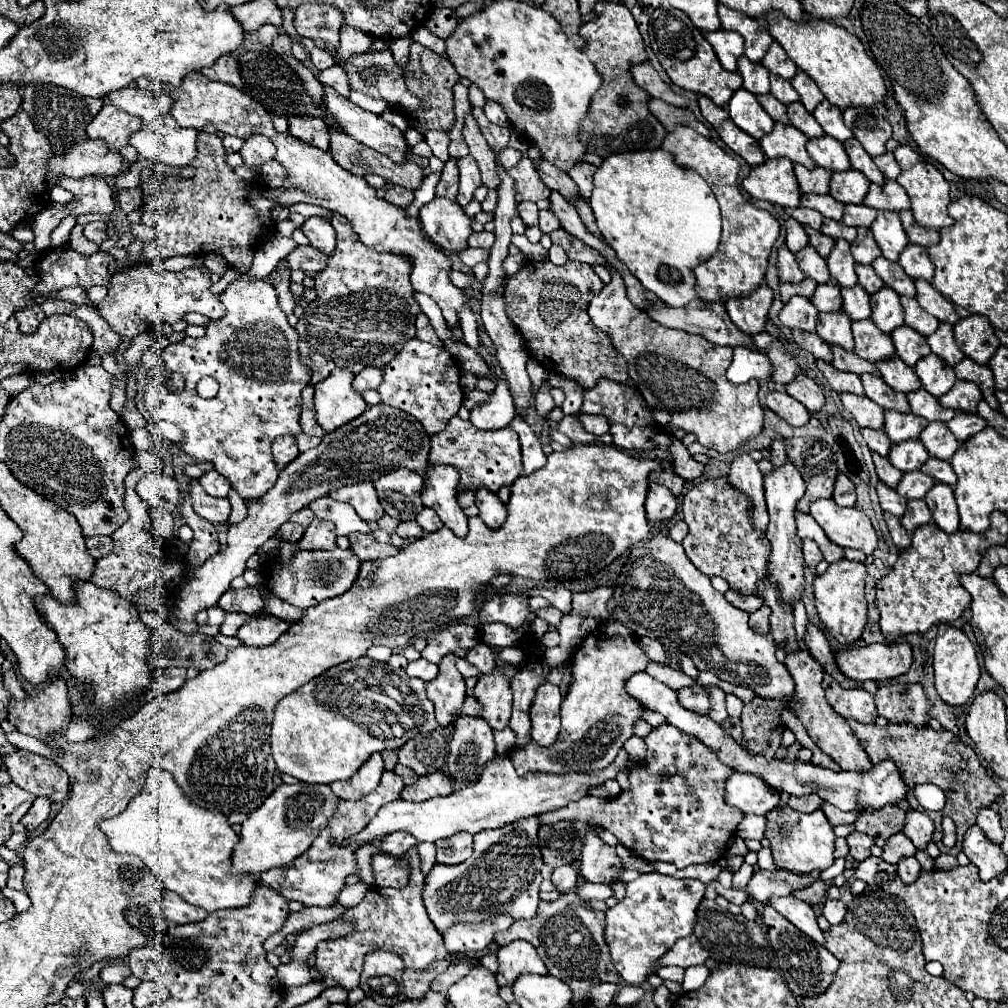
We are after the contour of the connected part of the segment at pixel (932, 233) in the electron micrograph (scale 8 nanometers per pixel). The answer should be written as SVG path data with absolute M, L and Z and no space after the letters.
M906 209L906 211L898 213L898 215L900 215L900 221L904 225L904 231L906 231L910 243L916 243L916 245L922 245L922 247L930 247L930 245L938 243L938 239L940 239L938 237L938 231L936 229L926 229L926 227L918 225L914 221L910 209Z

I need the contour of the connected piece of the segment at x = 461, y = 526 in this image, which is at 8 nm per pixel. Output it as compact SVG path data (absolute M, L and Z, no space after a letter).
M428 465L428 485L422 491L422 503L436 511L452 533L464 537L468 519L458 505L458 471L450 465Z

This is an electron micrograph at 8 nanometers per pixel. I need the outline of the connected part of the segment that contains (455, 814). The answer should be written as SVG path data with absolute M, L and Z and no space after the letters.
M498 755L492 763L486 765L480 779L464 789L458 789L446 797L432 797L430 801L410 803L410 801L392 801L384 805L378 815L366 825L364 831L350 837L356 843L378 843L382 837L394 831L408 831L418 841L438 841L450 837L454 833L466 831L476 835L484 829L498 829L502 825L514 823L524 817L548 813L560 807L566 807L570 801L578 801L582 795L586 797L592 787L604 785L608 779L616 779L620 767L610 763L602 773L564 773L564 775L550 775L550 773L528 773L524 777L516 775L512 761L508 755Z

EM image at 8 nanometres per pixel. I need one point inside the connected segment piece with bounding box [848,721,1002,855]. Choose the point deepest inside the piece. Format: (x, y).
(923, 755)

